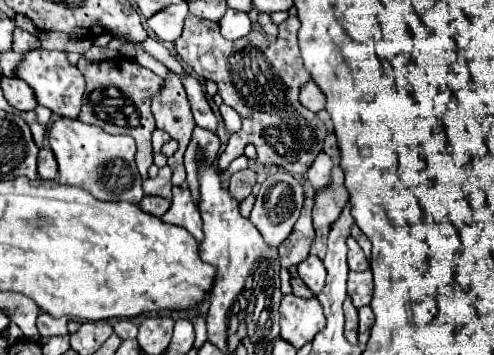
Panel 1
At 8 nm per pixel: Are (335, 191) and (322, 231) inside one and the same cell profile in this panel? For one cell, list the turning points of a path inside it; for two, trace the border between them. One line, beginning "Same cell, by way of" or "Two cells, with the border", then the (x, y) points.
Same cell, by way of (322, 210)

